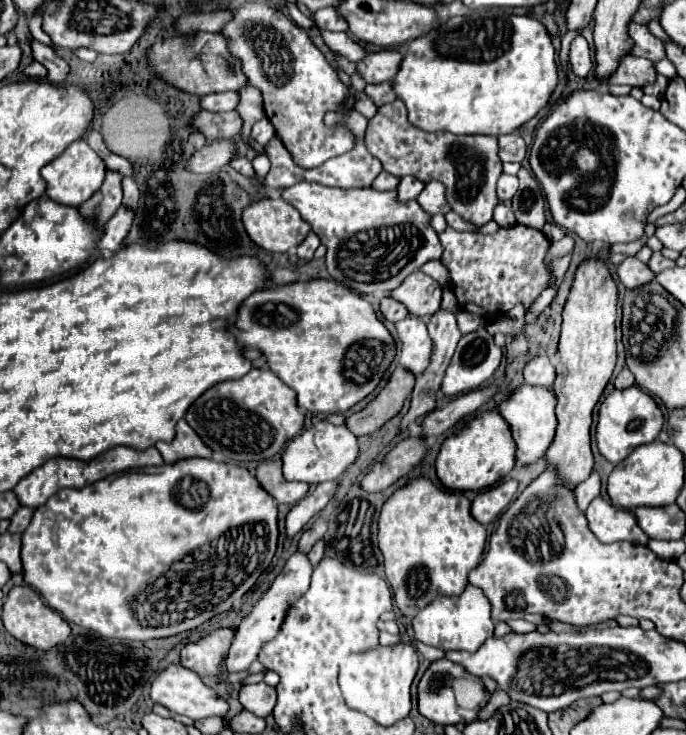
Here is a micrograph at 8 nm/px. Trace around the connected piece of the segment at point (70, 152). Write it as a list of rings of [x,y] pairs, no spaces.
[[[72,141],[62,155],[58,155],[54,161],[42,167],[42,177],[46,181],[46,195],[70,207],[80,207],[86,199],[90,199],[90,195],[100,189],[104,175],[106,175],[104,161],[84,141]]]

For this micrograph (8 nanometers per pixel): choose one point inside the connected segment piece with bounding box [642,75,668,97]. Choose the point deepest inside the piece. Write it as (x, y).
(657, 88)

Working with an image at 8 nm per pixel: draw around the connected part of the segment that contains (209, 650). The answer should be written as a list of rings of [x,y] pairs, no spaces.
[[[220,627],[210,635],[198,639],[196,643],[184,645],[180,649],[180,663],[196,671],[200,677],[216,677],[220,683],[240,687],[250,673],[248,671],[230,673],[226,669],[226,653],[232,641],[234,641],[234,629]]]

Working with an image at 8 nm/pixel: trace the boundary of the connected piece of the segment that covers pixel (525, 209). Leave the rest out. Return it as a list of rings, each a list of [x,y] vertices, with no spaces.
[[[524,167],[518,171],[518,179],[520,179],[520,189],[512,197],[510,205],[516,223],[542,229],[546,223],[546,201],[542,189],[538,187],[538,181],[530,175],[530,171]]]

